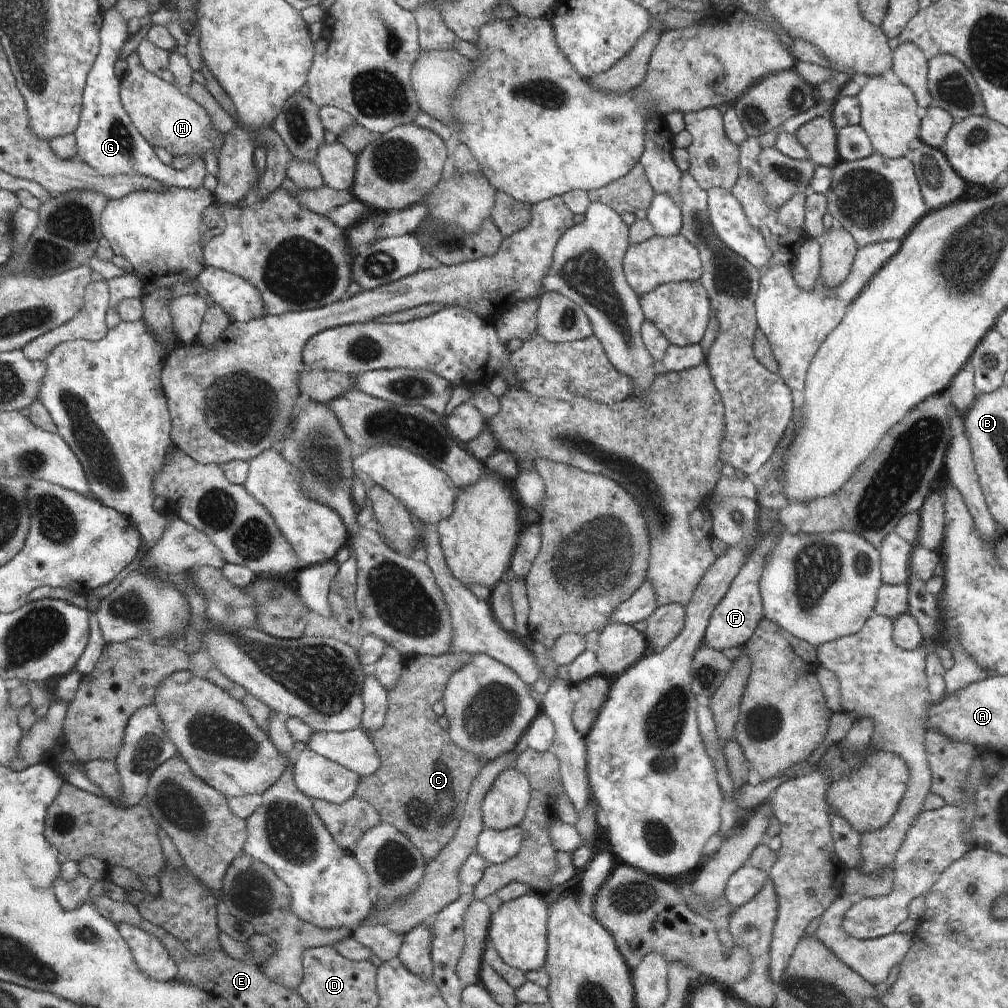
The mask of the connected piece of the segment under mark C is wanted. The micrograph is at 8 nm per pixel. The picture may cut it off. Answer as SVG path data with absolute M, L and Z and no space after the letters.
M447 653L438 657L407 656L403 661L404 668L398 686L387 692L388 707L384 726L376 732L366 733L382 760L382 766L372 776L360 778L355 797L368 802L378 812L382 823L394 826L400 834L406 836L425 861L434 860L455 836L462 821L469 790L481 769L479 758L450 742L447 731L439 726L433 710L433 705L442 699L450 676L462 666L466 666L472 656L466 653Z

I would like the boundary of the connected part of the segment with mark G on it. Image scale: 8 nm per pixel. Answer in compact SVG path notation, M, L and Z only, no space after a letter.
M114 6L102 14L99 54L89 71L83 89L81 118L74 132L78 148L76 157L92 166L102 176L141 175L160 182L164 187L174 186L184 189L192 188L192 190L202 188L207 170L204 160L198 154L190 155L192 162L186 170L175 170L166 166L159 160L153 147L136 130L130 116L124 111L120 102L121 81L114 74L114 67L119 60L122 46L130 39L130 35L127 33L124 18Z

